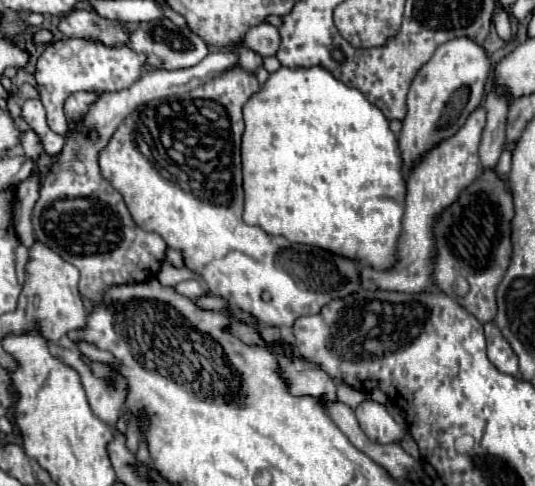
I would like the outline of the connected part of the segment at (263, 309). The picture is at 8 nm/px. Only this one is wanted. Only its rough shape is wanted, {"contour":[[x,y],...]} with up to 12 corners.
{"contour":[[228,67],[138,107],[100,151],[144,231],[210,293],[292,327],[358,261],[242,221]]}

